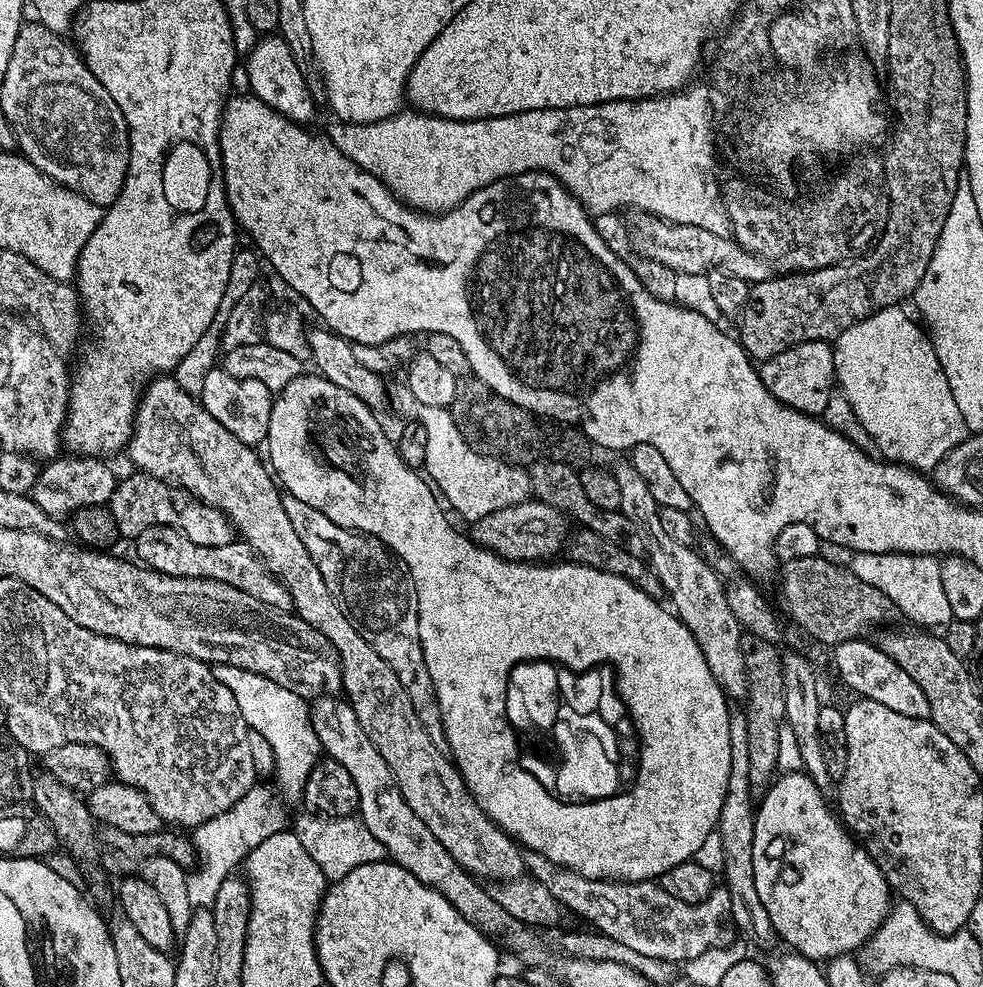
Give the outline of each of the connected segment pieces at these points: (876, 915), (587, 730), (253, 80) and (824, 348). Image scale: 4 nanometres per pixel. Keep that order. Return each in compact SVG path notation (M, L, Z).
M803 770L799 772L786 772L777 775L771 781L770 787L763 793L758 807L755 809L756 821L754 822L754 886L758 886L758 898L762 898L762 906L766 906L766 914L770 914L770 922L774 926L777 937L785 940L791 951L799 952L808 960L827 962L835 956L847 956L855 953L873 934L882 926L882 922L888 916L894 905L894 893L888 887L882 870L870 858L865 848L861 848L856 837L844 827L839 815L824 801L825 793Z
M561 705L550 731L560 749L557 765L555 793L562 798L580 800L604 800L615 796L621 789L618 770L618 743L620 738L612 724L608 724L601 713L577 713Z
M264 34L259 37L255 48L245 57L248 72L249 91L266 102L268 106L282 114L287 120L306 126L316 114L317 100L311 94L306 75L298 68L284 37L279 34Z
M826 340L818 342L802 342L790 350L782 350L782 354L774 354L774 358L763 361L758 371L766 390L778 398L786 406L804 412L808 416L823 417L826 402L830 402L836 371L834 370L833 345Z

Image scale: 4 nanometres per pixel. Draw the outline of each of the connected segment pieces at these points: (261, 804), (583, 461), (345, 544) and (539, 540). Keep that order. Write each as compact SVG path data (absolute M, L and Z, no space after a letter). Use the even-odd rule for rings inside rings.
M260 782L256 783L245 796L238 798L238 802L234 802L234 806L230 806L230 810L210 818L204 824L199 824L190 836L191 842L196 848L196 863L186 878L186 890L190 893L193 909L211 908L218 895L219 884L224 879L231 877L237 871L236 867L239 869L245 863L248 855L256 846L261 845L272 834L278 834L279 831L287 829L289 824L287 802L280 796L272 796L271 790L263 788L263 783Z
M474 375L457 379L450 411L462 438L466 438L475 452L493 456L507 464L527 466L539 460L549 460L579 470L589 467L591 460L588 459L594 453L592 441L579 428L549 422L532 412L521 412L511 404L504 404L486 382Z
M285 495L284 509L298 538L302 538L302 546L306 546L310 558L314 558L318 574L322 574L322 582L326 582L336 603L352 617L354 630L358 630L358 634L374 646L374 654L394 670L430 742L434 742L438 750L448 752L446 726L442 726L442 706L438 706L438 690L434 690L434 678L430 678L430 670L426 670L426 658L422 654L418 634L418 594L407 568L380 540L330 522L326 514L314 510L314 506L306 506L306 502L298 502L298 498Z
M529 498L520 504L506 506L506 510L494 510L494 514L486 514L486 518L478 518L471 525L470 535L476 544L498 554L504 560L540 562L555 557L552 555L567 545L570 539L568 524L570 525L569 517L554 506Z

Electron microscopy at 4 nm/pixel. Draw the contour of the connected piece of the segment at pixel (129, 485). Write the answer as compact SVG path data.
M136 470L133 476L119 481L111 500L106 507L114 514L118 522L121 537L134 538L155 524L165 524L177 528L190 542L198 546L226 546L233 543L234 529L228 517L223 516L216 508L204 504L198 497L183 488L169 486L165 480L155 480L153 476Z

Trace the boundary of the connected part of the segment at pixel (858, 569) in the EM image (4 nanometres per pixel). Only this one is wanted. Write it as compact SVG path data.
M858 552L851 558L852 573L862 578L862 582L870 582L870 586L878 586L878 590L882 590L882 594L886 594L886 598L896 604L897 613L913 620L916 623L913 625L936 630L953 619L950 601L946 599L946 590L942 590L942 570L937 557L915 556L909 552Z

